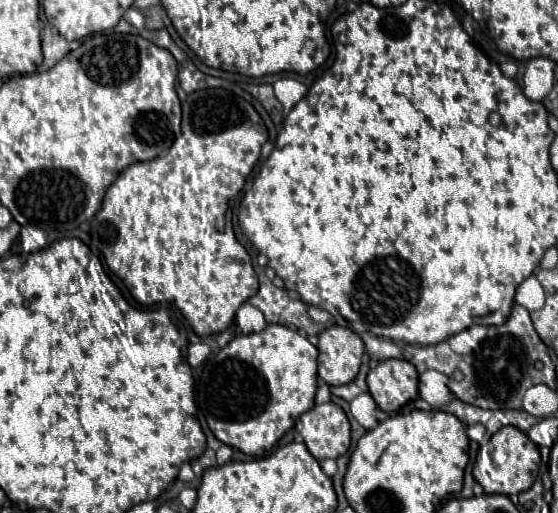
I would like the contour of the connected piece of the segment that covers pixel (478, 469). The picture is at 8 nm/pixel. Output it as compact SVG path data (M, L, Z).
M504 426L490 438L487 444L480 447L472 474L486 494L512 496L528 490L536 480L538 470L540 470L538 446L518 428Z

